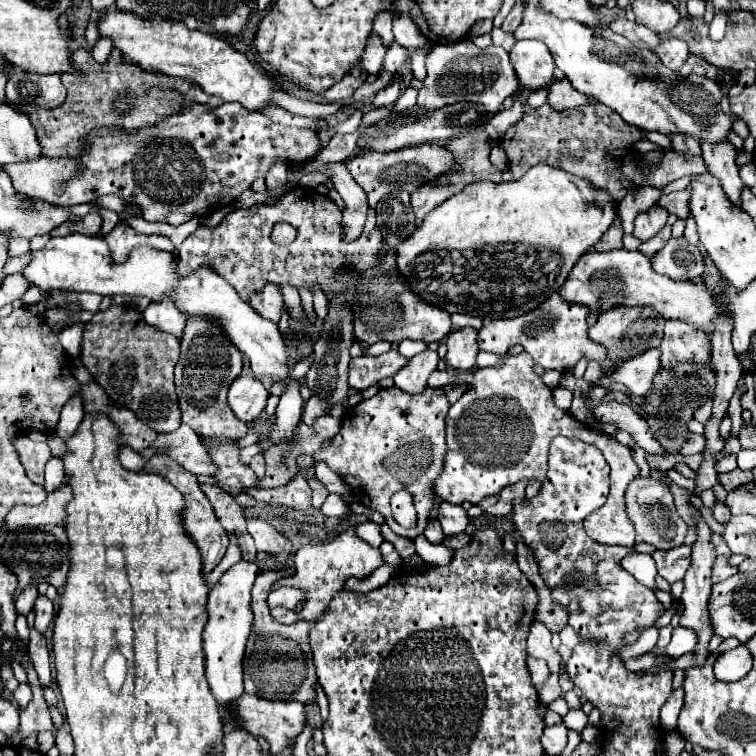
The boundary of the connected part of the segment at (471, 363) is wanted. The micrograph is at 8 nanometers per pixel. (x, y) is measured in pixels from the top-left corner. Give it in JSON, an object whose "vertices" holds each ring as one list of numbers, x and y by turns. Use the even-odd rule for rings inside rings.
{"vertices":[[463,327,453,331,445,343,449,347,445,361,455,367,455,369,473,369,475,367,475,357,479,353,479,345,475,341,477,331,473,327]]}

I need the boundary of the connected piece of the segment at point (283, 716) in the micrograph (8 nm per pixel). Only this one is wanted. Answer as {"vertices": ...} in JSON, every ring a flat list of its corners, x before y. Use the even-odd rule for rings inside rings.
{"vertices":[[243,693,243,697,235,701,235,711,239,713,239,721,243,721,243,731,251,733,257,739,263,737,271,747,271,755,277,755,289,743,289,739,293,741,305,723,305,705,297,701,267,701]]}

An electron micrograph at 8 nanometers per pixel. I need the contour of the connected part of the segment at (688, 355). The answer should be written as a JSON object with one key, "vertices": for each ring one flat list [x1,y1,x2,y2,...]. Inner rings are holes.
{"vertices":[[665,321,665,335,659,349,663,367,675,367,679,361,703,365,711,359,709,335,681,321]]}

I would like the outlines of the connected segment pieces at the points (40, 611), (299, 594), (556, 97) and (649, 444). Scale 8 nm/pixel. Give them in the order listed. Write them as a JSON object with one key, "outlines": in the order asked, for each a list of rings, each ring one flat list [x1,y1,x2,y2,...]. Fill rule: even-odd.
{"outlines":[[[37,595,33,611,35,611,35,629,39,633,45,633,45,629,49,627,51,619,53,619,53,603,49,601,49,597]],[[282,587,270,593,267,603,269,603,270,609,273,609,275,605,285,605,287,609,295,611,297,607,303,607,307,603,307,597,305,597,305,591,303,589]],[[561,79,561,81,553,81,553,85,549,87,549,95,547,95,547,103,555,109,555,111,565,111,565,109,573,109,577,105,585,105,587,103,587,95,579,93,571,81]],[[609,399,609,401,603,401,601,405,593,407,591,411,599,423,615,425,617,431,627,431,635,439,635,443,639,447,643,447,649,455,665,453,663,447,653,439,649,425,645,421,641,421,641,417,629,405]]]}

